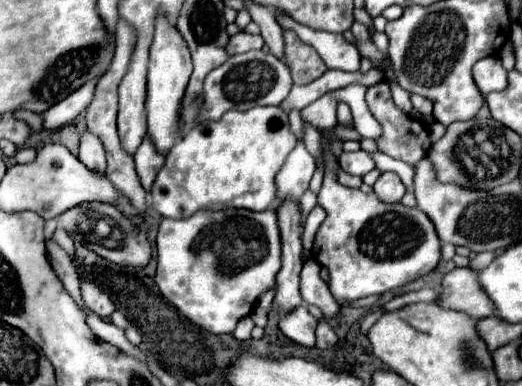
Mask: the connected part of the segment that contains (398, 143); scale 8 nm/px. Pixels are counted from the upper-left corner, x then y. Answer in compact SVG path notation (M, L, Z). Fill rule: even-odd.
M380 81L372 87L368 87L366 91L366 103L368 103L368 109L370 113L374 115L374 119L382 125L384 129L384 135L380 137L380 143L378 143L378 149L394 159L400 159L400 161L406 161L410 165L416 165L416 161L420 157L424 157L430 149L430 139L428 139L428 129L418 121L418 119L410 119L410 115L406 115L404 111L400 111L394 101L392 101L392 91L390 91L390 85L388 81Z

